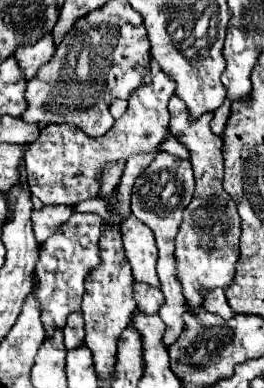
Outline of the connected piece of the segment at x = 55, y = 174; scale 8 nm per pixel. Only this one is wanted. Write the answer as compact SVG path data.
M161 69L153 73L151 83L141 85L129 99L127 111L115 125L101 137L89 137L75 125L47 125L35 143L27 145L25 167L27 183L31 193L37 195L45 205L51 203L81 203L99 195L99 175L109 163L127 159L129 155L157 153L159 145L165 141L169 127L167 101L175 91L175 81Z

